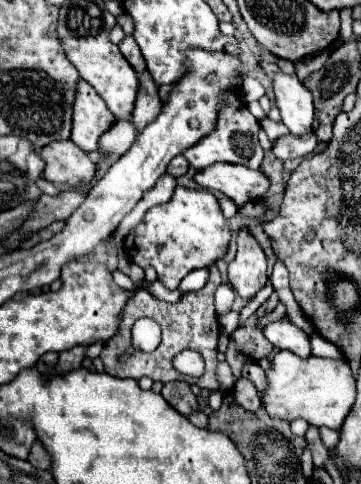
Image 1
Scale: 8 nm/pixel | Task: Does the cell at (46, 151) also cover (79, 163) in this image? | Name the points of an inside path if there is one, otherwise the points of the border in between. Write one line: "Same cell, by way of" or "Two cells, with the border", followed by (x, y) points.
Same cell, by way of (63, 159)

